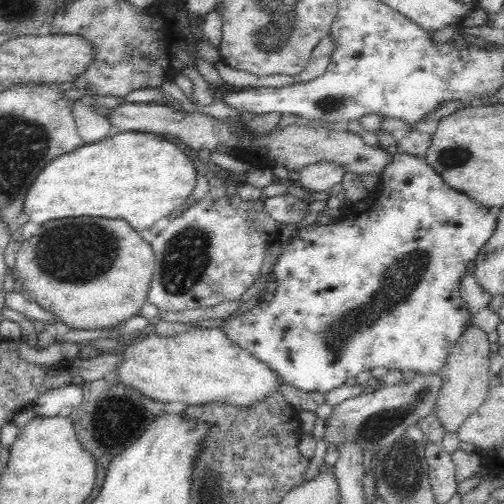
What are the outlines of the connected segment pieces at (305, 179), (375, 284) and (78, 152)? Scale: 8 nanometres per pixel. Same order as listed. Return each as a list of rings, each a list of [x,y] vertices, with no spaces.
[[[320,160],[299,170],[297,185],[310,192],[324,192],[340,183],[345,174],[344,168],[339,164]]]
[[[400,151],[393,156],[392,162],[383,170],[380,187],[358,203],[344,206],[340,212],[340,218],[336,219],[335,223],[328,224],[308,222],[308,225],[301,228],[294,238],[282,244],[271,268],[273,280],[278,285],[274,292],[274,298],[268,302],[262,301],[262,304],[257,304],[244,316],[227,317],[228,322],[222,326],[221,330],[240,348],[250,352],[261,362],[268,364],[272,371],[279,374],[285,384],[294,386],[300,392],[314,392],[316,390],[325,394],[333,388],[342,386],[347,379],[379,367],[388,371],[412,372],[415,375],[438,375],[446,363],[453,344],[460,339],[469,322],[468,307],[466,302],[461,300],[458,290],[460,276],[466,272],[468,262],[472,262],[476,258],[476,252],[492,236],[492,232],[496,228],[496,216],[490,214],[487,206],[479,205],[468,195],[448,188],[440,175],[424,161],[424,156],[408,155],[408,153]]]
[[[119,131],[94,144],[80,145],[76,150],[57,156],[40,170],[26,192],[22,212],[30,222],[44,224],[68,216],[104,216],[124,218],[136,232],[154,229],[154,222],[170,216],[190,196],[196,185],[195,164],[179,147],[161,136],[136,131]]]

